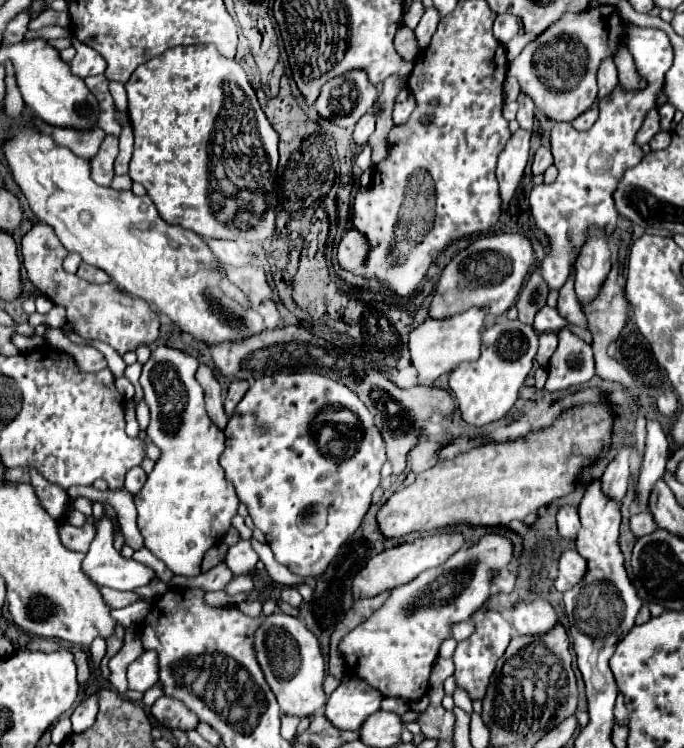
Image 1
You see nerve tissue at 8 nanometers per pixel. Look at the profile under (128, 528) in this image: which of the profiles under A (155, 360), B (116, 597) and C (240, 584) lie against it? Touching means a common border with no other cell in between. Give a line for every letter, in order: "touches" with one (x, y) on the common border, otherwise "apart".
A: touches (136, 521)
B: apart
C: apart

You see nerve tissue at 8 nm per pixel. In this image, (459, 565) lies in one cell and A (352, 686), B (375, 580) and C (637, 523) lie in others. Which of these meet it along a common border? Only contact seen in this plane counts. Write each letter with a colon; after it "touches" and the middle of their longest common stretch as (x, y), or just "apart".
A: touches (368, 683)
B: touches (426, 570)
C: apart

